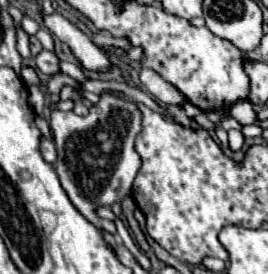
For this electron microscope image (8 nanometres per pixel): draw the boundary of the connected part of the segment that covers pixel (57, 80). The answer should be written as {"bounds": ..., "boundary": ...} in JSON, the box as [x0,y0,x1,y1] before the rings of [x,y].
{"bounds":[47,73,77,95],"boundary":[[[59,73],[59,75],[53,75],[51,79],[49,79],[49,83],[47,83],[47,91],[49,93],[55,93],[55,95],[59,95],[59,91],[61,91],[61,87],[63,85],[71,85],[71,87],[77,87],[77,83],[69,77],[69,75],[63,75],[63,73]]]}

